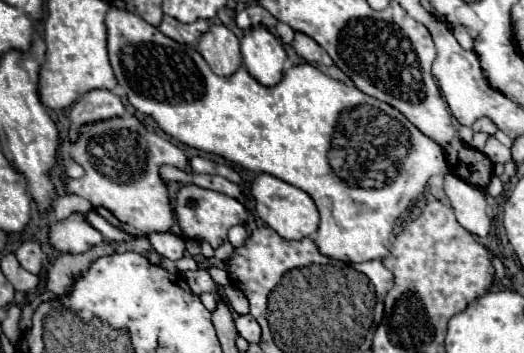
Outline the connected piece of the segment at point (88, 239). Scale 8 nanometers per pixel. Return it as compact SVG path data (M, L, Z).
M73 213L65 221L51 225L51 245L57 251L81 253L89 247L101 243L103 237L95 231L83 217L83 213Z

